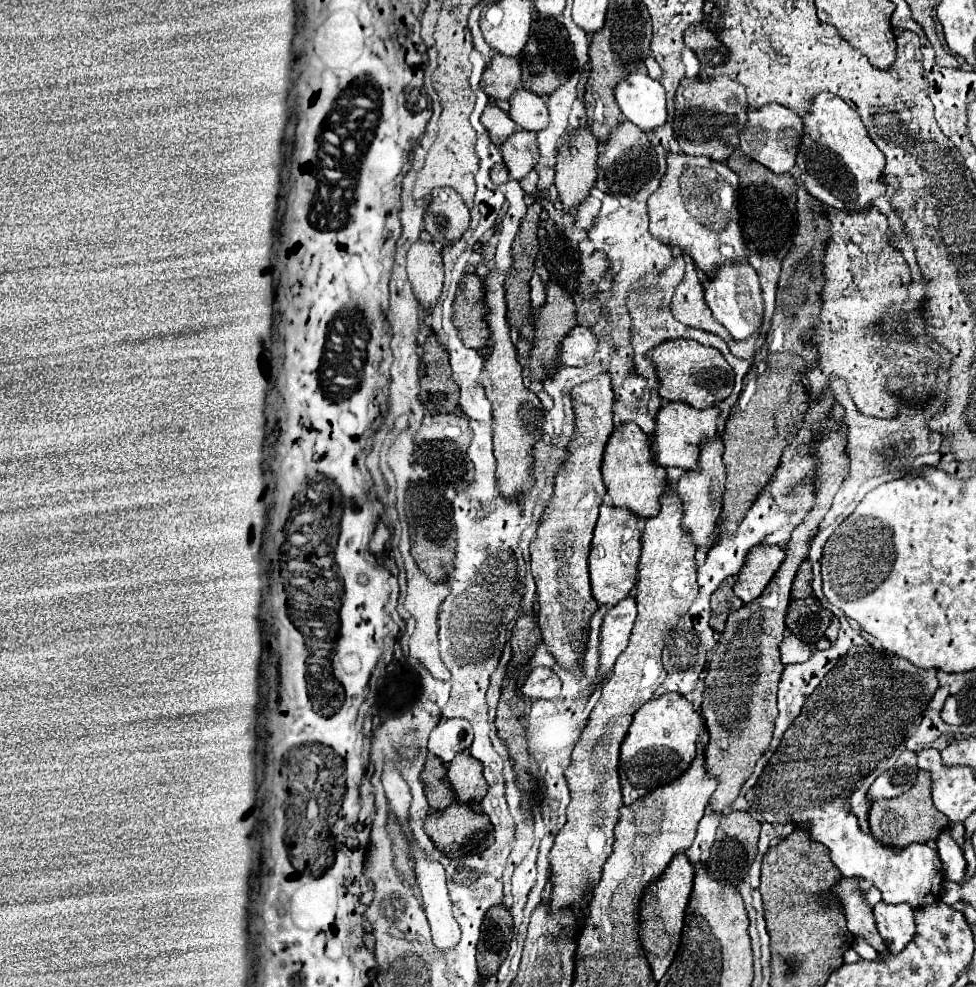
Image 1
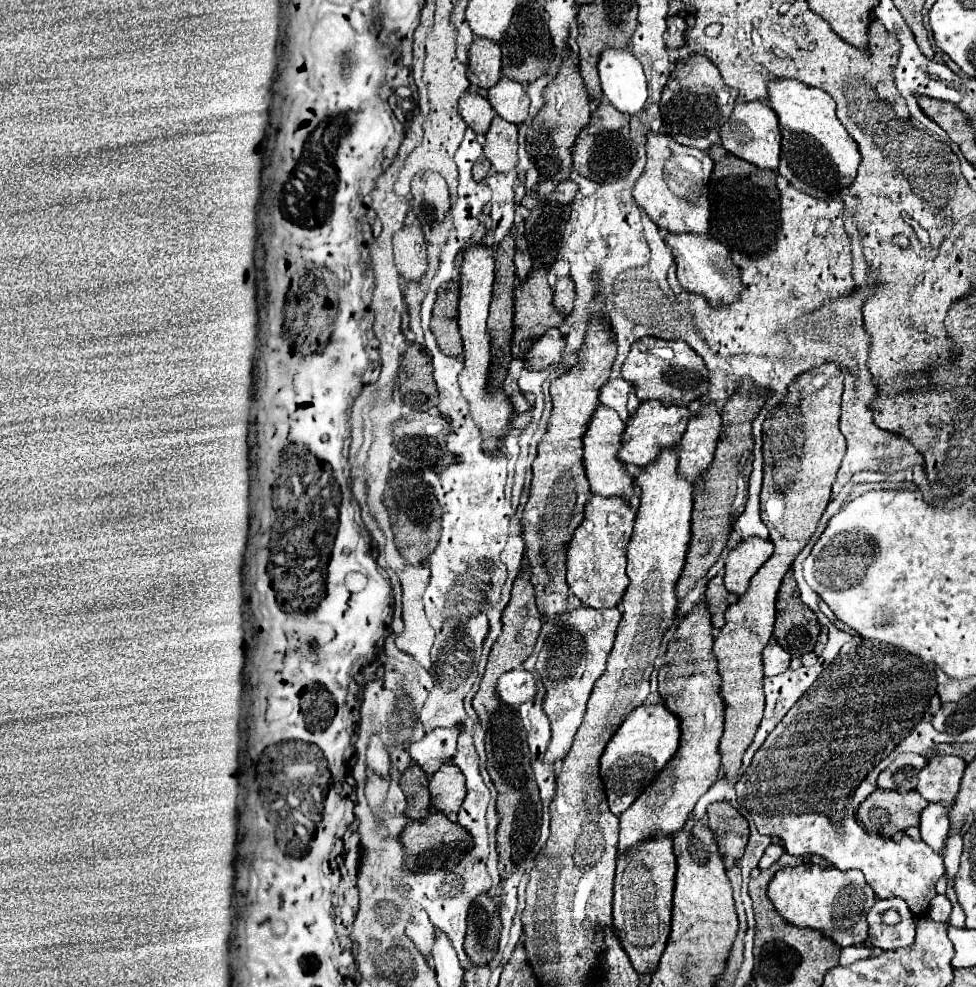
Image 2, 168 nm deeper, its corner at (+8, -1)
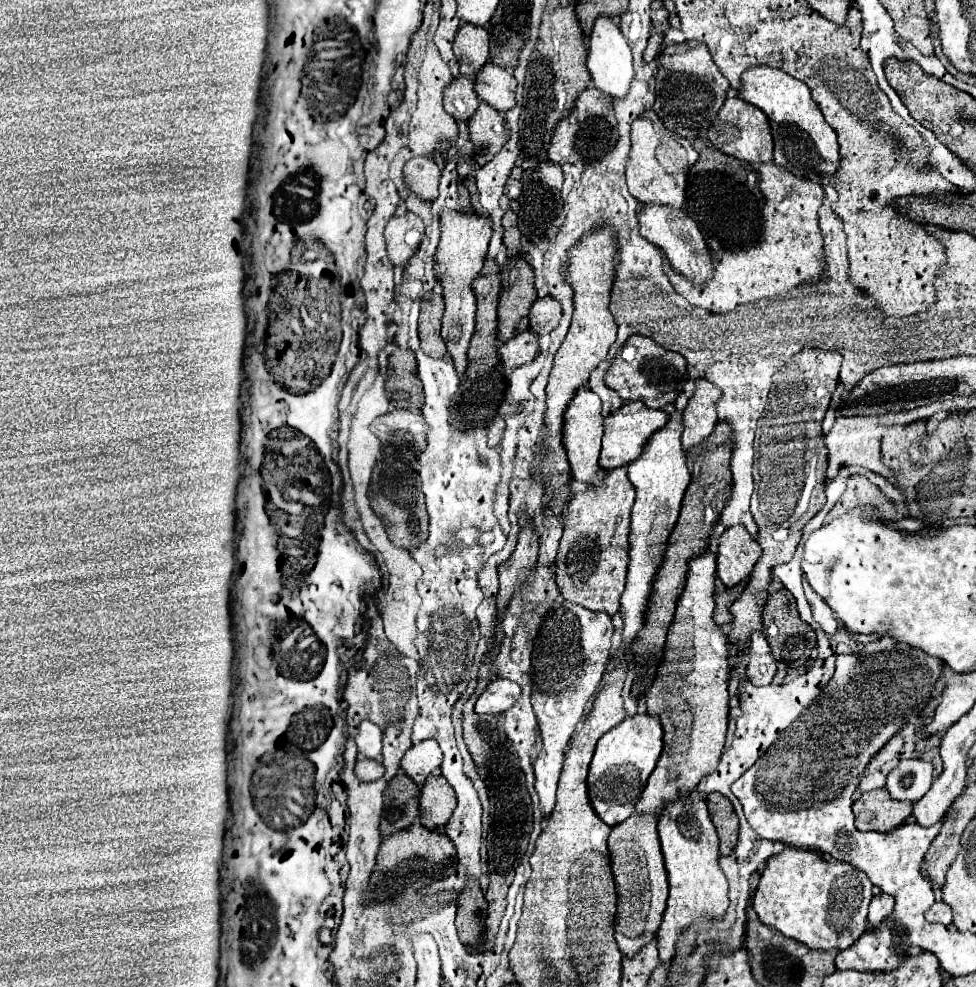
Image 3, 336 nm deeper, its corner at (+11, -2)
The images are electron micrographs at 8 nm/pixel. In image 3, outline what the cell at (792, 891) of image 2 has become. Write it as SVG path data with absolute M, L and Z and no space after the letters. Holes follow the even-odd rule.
M786 848L768 858L752 900L758 918L784 936L810 948L846 950L866 932L872 896L872 882L858 868L838 860L824 860L814 850Z

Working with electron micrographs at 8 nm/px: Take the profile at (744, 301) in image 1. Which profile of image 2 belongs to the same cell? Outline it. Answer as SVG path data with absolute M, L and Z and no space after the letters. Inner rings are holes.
M665 233L665 243L673 251L677 265L677 279L683 289L707 297L711 305L733 303L739 297L741 291L739 269L731 261L727 247L723 247L717 239L699 233Z

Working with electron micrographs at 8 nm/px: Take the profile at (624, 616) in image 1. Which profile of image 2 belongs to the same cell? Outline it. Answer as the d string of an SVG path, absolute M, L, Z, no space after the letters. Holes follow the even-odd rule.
M579 607L567 613L567 619L563 623L561 623L561 615L555 617L555 623L547 633L547 639L535 663L535 671L545 687L543 711L551 721L551 743L543 757L547 765L557 767L569 753L573 735L579 729L581 719L585 715L585 705L589 701L591 689L595 681L601 677L601 671L605 669L607 663L605 659L613 647L615 629L619 621L621 621L621 613L617 607L615 609Z

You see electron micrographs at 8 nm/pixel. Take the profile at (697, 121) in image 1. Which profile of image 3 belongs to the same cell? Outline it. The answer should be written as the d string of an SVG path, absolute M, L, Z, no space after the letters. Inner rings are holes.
M690 40L690 42L682 42L682 44L674 44L674 46L666 46L658 58L660 66L656 68L656 104L654 104L654 112L660 116L660 120L664 122L664 126L672 132L676 132L682 138L688 140L696 140L698 136L706 136L706 130L710 128L710 122L716 120L720 108L724 106L726 94L730 90L728 80L720 74L718 66L714 64L706 44Z

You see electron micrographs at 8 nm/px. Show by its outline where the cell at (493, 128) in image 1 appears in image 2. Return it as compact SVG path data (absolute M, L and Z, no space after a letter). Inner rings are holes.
M469 89L459 97L459 115L477 135L485 135L495 111L485 97L481 97L475 89Z

